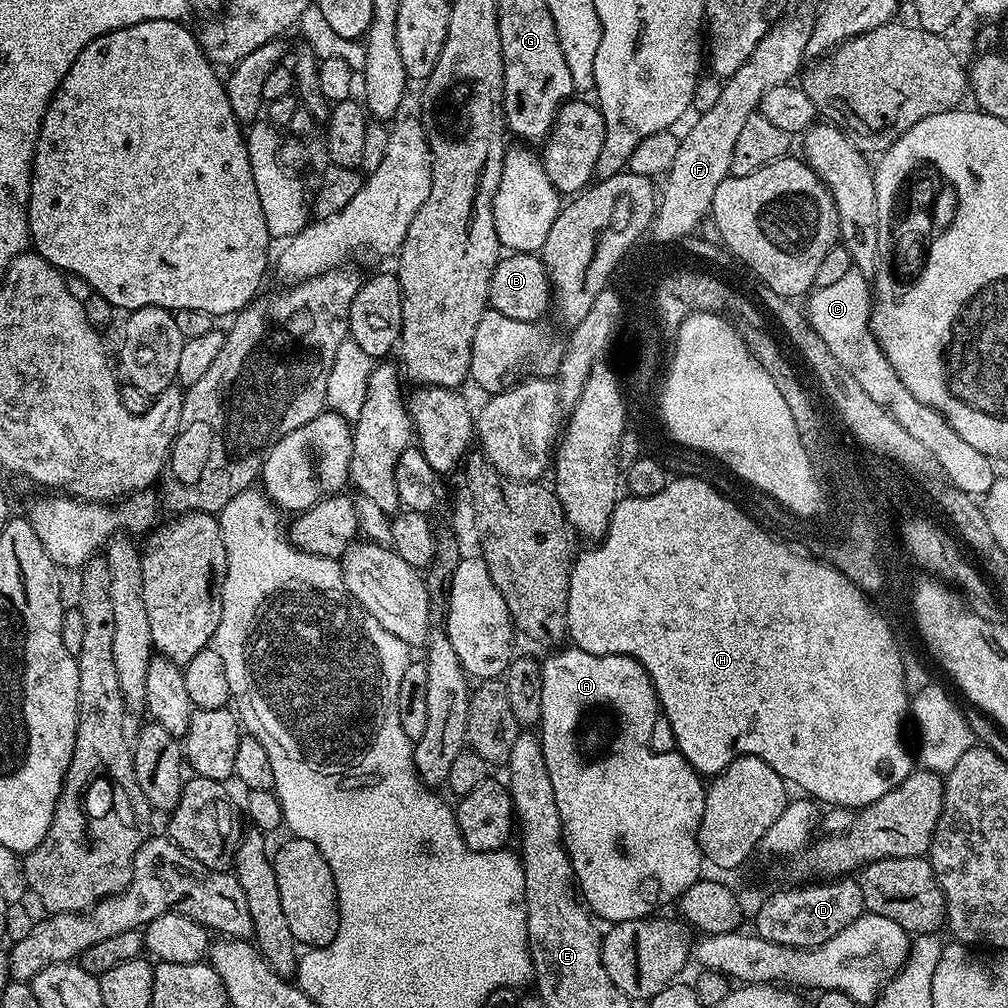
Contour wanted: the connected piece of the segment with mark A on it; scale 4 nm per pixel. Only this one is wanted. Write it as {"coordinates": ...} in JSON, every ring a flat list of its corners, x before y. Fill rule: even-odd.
{"coordinates":[[575,646,567,647,556,650,561,652,556,652,553,656,543,657,540,665,542,714,538,725,540,745,546,758,546,770,550,774,550,786,554,786,554,802,558,802,560,821,564,827,564,847,572,859,572,870,576,873,579,895,593,917,601,921,608,920,609,925,621,924,624,920,648,918,655,913,652,912,655,908,663,906,664,900,679,901,681,894,702,879,700,867,705,867,706,861,700,851,700,823,704,813,706,784,700,773,694,771,690,762,686,762,686,758,679,752,655,752,651,748,652,735,656,732,656,716,658,720,658,701,652,679,637,660,629,656,599,656]]}

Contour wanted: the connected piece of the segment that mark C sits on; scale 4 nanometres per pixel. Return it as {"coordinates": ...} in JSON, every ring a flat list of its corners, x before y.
{"coordinates":[[853,267,850,274,846,274,839,282,816,288,807,297,809,300,808,304,806,303,806,313,809,324,826,342,827,349,842,362,842,366,846,366,846,369,854,374,855,381,870,394,870,398,885,405,899,426,902,426,911,437,918,438,918,441,930,450,935,467,948,475,947,483,951,487,965,491,975,498,983,497,998,479,998,472,992,469,994,467,992,457,982,454,982,450,974,450,974,446,970,446,970,442,965,442,962,434,958,434,958,430,954,430,954,426,946,422,944,415,918,402,918,398,914,398,914,394,906,390,902,378,898,378,894,366,890,366,886,354,876,341,876,335,872,333,870,299,873,294,869,277]]}

